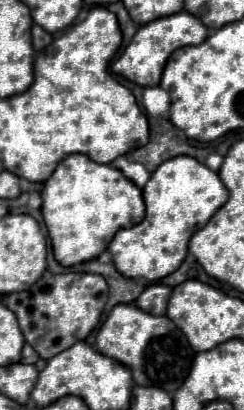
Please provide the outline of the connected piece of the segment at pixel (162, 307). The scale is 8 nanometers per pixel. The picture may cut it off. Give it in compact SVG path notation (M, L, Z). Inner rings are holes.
M156 283L156 285L150 285L144 289L144 293L136 299L136 305L148 313L154 313L154 315L164 315L166 313L166 305L168 305L168 297L170 297L172 289L162 285L162 283Z

